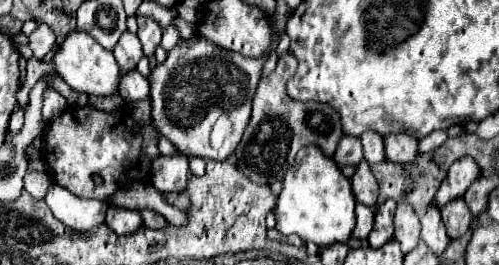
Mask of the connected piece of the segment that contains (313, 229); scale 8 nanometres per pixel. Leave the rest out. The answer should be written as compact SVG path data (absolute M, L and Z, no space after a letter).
M310 145L298 151L294 167L282 181L282 191L274 209L276 229L282 235L296 233L302 241L312 241L318 247L346 243L356 225L354 205L356 199L352 195L350 181L342 175L340 167L332 161L332 157L326 157L318 147Z

